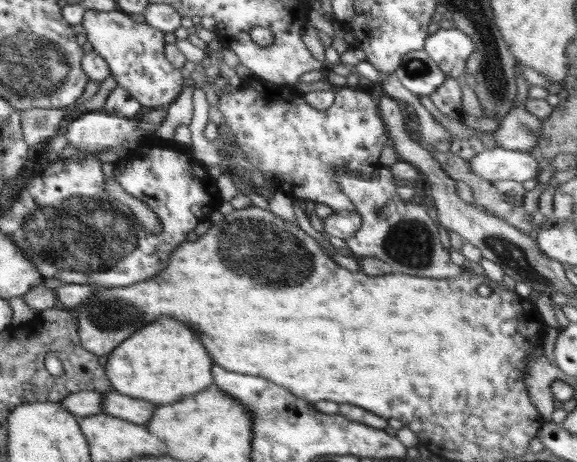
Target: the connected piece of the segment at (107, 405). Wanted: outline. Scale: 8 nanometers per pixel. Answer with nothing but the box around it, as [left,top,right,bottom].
[101,391,158,425]

